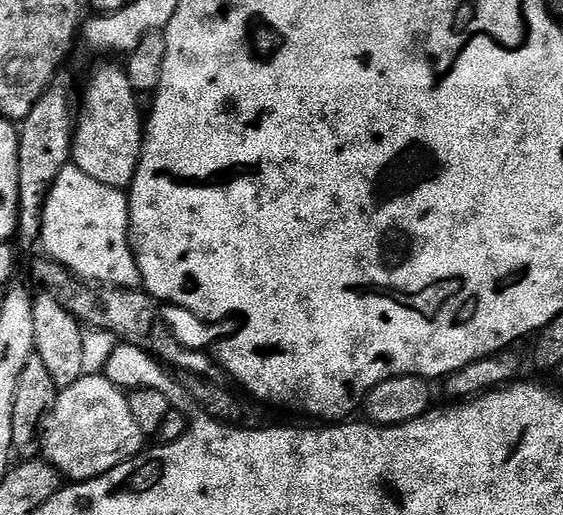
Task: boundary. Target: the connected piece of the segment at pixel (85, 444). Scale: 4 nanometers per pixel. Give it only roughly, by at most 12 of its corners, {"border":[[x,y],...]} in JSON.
{"border":[[104,375],[59,390],[43,456],[72,483],[106,475],[146,435]]}

